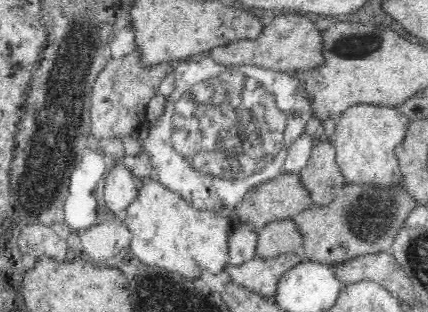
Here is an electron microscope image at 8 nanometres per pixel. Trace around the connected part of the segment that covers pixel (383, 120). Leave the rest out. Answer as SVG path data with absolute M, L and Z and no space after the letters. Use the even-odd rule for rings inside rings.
M354 104L345 108L336 119L334 143L336 158L346 181L386 184L400 175L400 161L395 148L404 134L405 124L410 120L397 107L389 105Z

